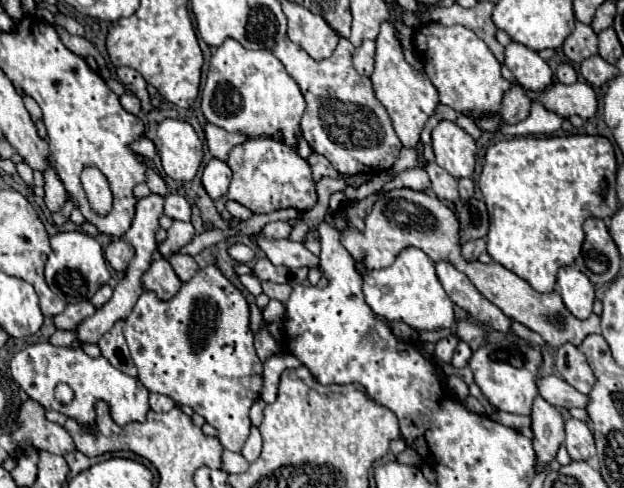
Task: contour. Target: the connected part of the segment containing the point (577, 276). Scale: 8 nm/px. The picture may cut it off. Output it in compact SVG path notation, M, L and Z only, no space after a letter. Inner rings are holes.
M562 267L558 271L558 287L564 299L564 305L574 317L586 319L592 315L594 285L582 271L574 267Z

